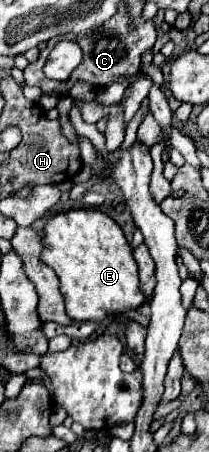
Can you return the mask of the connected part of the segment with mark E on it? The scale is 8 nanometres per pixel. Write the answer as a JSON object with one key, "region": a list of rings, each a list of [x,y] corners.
{"region":[[[74,209],[68,213],[54,215],[44,227],[44,249],[42,261],[50,265],[60,279],[60,293],[66,301],[66,315],[74,321],[94,321],[100,323],[106,317],[124,317],[128,311],[138,309],[146,303],[146,295],[140,291],[138,267],[132,257],[132,247],[126,241],[122,229],[106,213],[92,209]]]}

